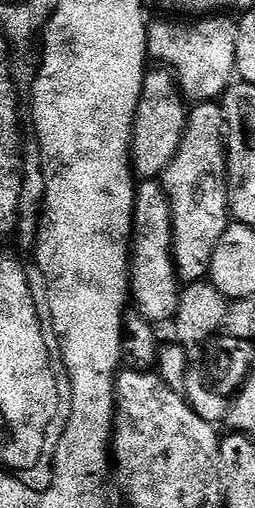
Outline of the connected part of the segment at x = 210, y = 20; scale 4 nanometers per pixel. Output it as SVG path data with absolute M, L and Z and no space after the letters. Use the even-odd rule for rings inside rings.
M199 16L194 20L175 20L179 22L151 22L147 28L147 53L152 59L155 58L156 63L162 64L166 69L170 70L175 76L175 85L178 86L180 94L188 103L198 104L201 102L209 102L218 99L223 91L231 85L233 75L235 74L235 22L232 19L227 19L227 16Z

